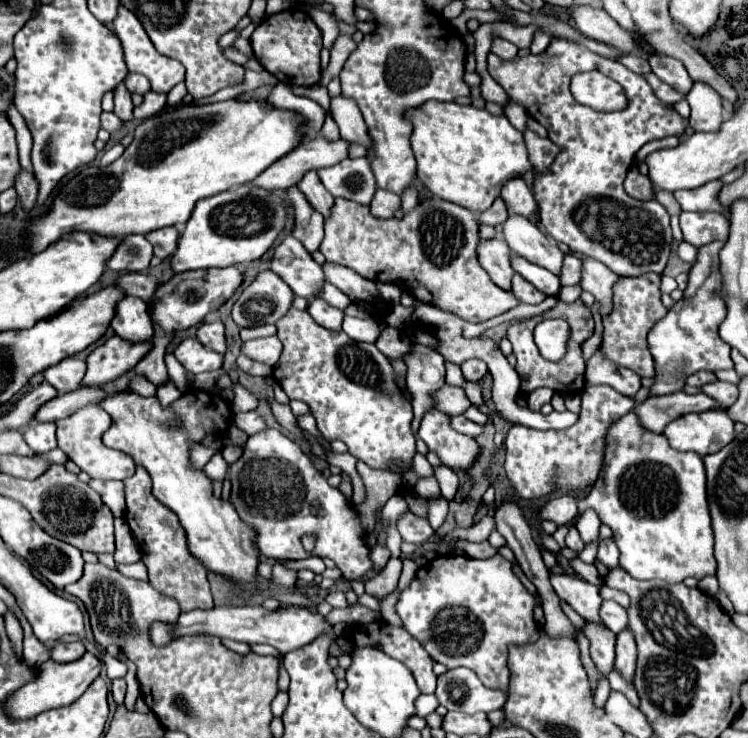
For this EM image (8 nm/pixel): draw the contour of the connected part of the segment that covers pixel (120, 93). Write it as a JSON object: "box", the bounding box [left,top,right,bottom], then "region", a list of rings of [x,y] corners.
{"box":[114,83,132,123],"region":[[[120,83],[114,91],[114,115],[118,115],[124,123],[132,119],[132,99],[130,99],[130,93],[126,91],[124,83]]]}

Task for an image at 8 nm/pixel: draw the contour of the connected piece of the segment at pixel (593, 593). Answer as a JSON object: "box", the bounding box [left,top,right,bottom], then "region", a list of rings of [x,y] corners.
{"box":[550,575,606,627],"region":[[[550,575],[550,583],[552,583],[556,595],[562,601],[566,601],[588,623],[606,627],[600,619],[602,597],[598,593],[598,585],[592,585],[584,579],[580,579],[578,575]]]}

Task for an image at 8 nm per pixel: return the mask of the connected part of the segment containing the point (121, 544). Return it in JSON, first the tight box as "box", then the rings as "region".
{"box":[114,517,140,563],"region":[[[124,517],[114,518],[115,551],[114,561],[116,563],[136,563],[140,561],[140,547],[134,541],[130,527],[126,525]]]}

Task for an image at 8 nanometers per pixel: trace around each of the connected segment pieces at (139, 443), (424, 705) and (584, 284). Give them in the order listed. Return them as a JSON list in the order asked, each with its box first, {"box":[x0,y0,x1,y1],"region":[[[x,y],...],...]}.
[{"box":[100,391,258,589],"region":[[[124,391],[104,399],[100,407],[112,417],[112,425],[102,437],[104,443],[132,455],[134,463],[140,463],[150,473],[154,497],[178,515],[188,537],[190,553],[200,559],[206,569],[230,575],[256,589],[258,551],[252,545],[254,531],[238,517],[232,503],[212,495],[210,477],[206,477],[202,469],[192,469],[188,465],[192,441],[200,443],[208,433],[226,433],[230,423],[228,401],[206,391],[188,391],[186,397],[180,397],[168,409],[162,409],[156,397],[140,397],[132,391]]]},{"box":[416,695,438,717],"region":[[[420,695],[416,699],[416,715],[418,717],[426,717],[430,713],[434,713],[438,707],[438,699],[436,695]]]},{"box":[580,257,618,315],"region":[[[582,257],[582,281],[580,287],[584,291],[590,291],[596,301],[600,301],[602,305],[602,315],[610,311],[610,297],[612,297],[612,285],[616,283],[618,275],[612,273],[606,265]]]}]

